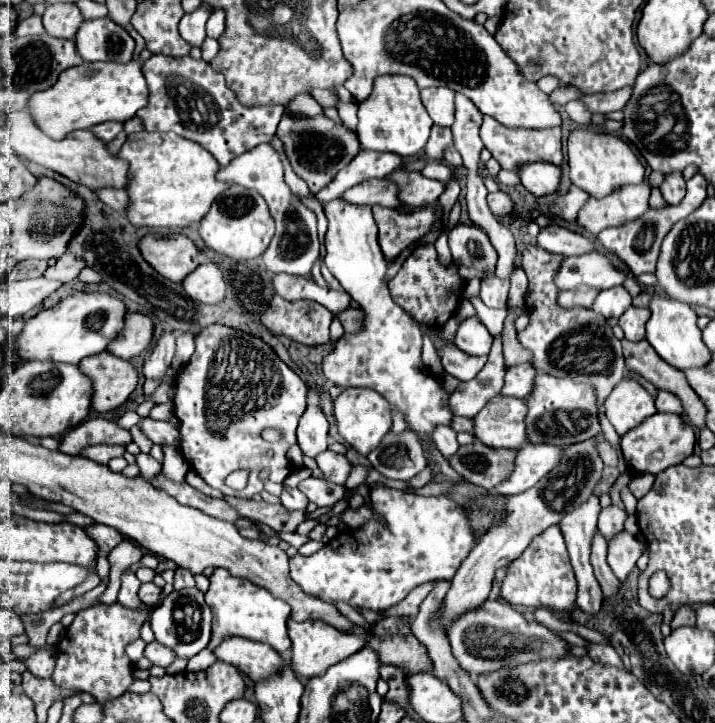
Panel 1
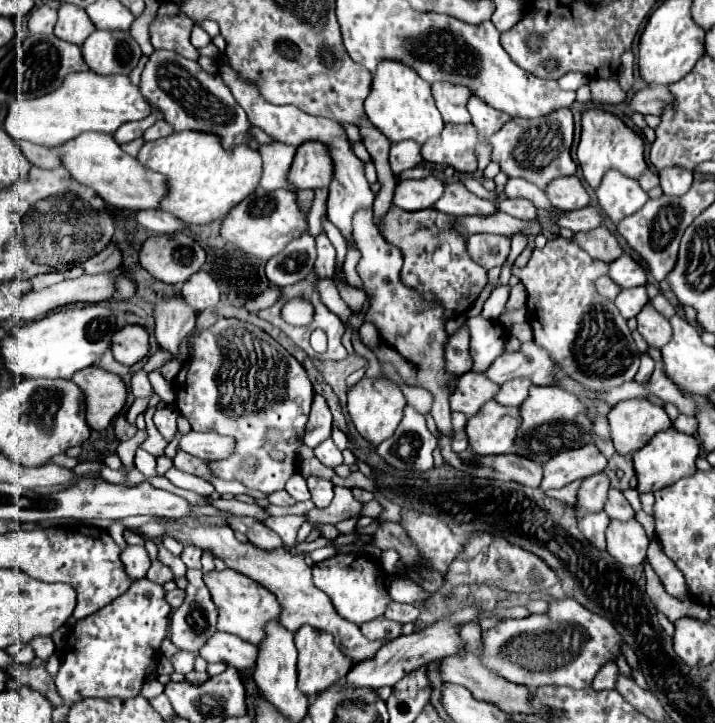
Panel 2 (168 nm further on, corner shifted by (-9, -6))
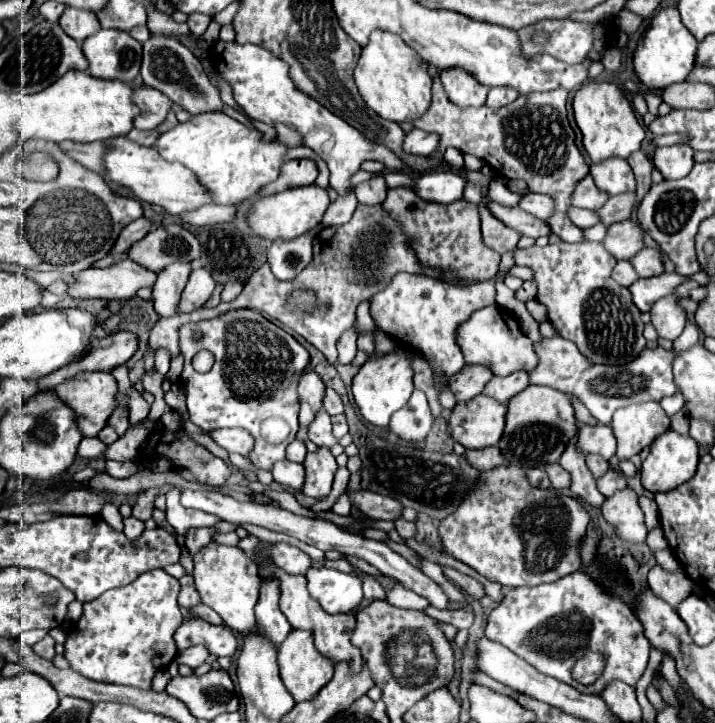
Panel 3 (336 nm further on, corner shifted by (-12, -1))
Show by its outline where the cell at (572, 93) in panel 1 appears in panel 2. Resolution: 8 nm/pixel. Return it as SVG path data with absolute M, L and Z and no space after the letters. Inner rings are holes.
M593 78L589 82L591 88L591 100L597 104L621 104L627 98L627 92L615 82L615 80L601 80Z

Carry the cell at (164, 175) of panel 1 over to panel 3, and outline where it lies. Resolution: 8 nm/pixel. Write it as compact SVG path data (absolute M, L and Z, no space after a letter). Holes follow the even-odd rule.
M200 113L160 135L156 149L166 161L188 165L188 169L198 175L200 183L214 195L214 203L236 205L256 197L258 189L276 181L288 145L280 139L266 141L258 129L250 129L224 113Z

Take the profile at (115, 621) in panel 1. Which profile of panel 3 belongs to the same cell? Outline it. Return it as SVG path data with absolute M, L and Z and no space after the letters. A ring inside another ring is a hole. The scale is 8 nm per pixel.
M154 569L142 573L130 585L110 589L96 601L84 603L78 627L74 625L64 645L64 657L70 661L70 667L92 681L150 689L156 671L168 667L178 653L172 639L182 623L176 601L178 591L178 579L162 569Z

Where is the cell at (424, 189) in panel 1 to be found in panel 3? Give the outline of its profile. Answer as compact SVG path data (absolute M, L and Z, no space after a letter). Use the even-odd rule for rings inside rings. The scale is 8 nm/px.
M492 203L490 209L492 209L492 213L494 213L504 225L508 225L508 227L520 231L522 235L528 235L528 237L538 239L540 235L550 235L550 233L552 233L552 231L550 231L550 225L548 225L546 221L532 217L530 213L526 213L526 211L520 209L520 207L510 209L510 207L502 207L502 205L498 205L498 203Z

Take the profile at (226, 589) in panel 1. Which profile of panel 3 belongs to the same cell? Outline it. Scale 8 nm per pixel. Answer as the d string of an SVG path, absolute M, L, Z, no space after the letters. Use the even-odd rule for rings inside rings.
M210 543L194 555L194 587L202 597L202 603L212 607L222 619L224 625L236 633L252 631L254 605L260 593L260 575L258 567L240 547L226 547L220 543Z

